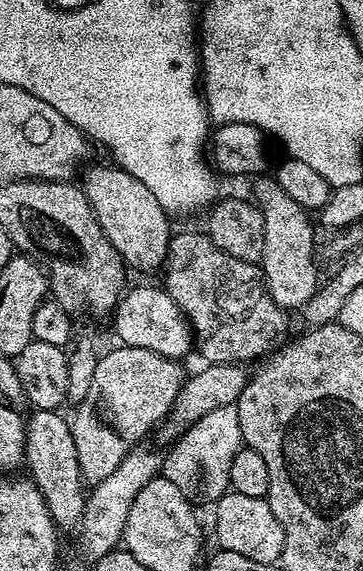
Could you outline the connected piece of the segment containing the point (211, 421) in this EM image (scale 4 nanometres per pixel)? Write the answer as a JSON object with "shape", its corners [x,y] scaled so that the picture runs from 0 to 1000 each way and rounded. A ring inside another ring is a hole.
{"shape":[[[647,709],[592,715],[496,760],[490,772],[474,781],[477,788],[466,792],[463,799],[457,795],[449,800],[446,835],[468,841],[468,848],[479,848],[521,869],[537,869],[554,858],[576,876],[601,874],[631,863],[634,813],[642,809],[645,799],[656,799],[656,792],[669,781],[667,743],[656,739],[656,722]]]}

